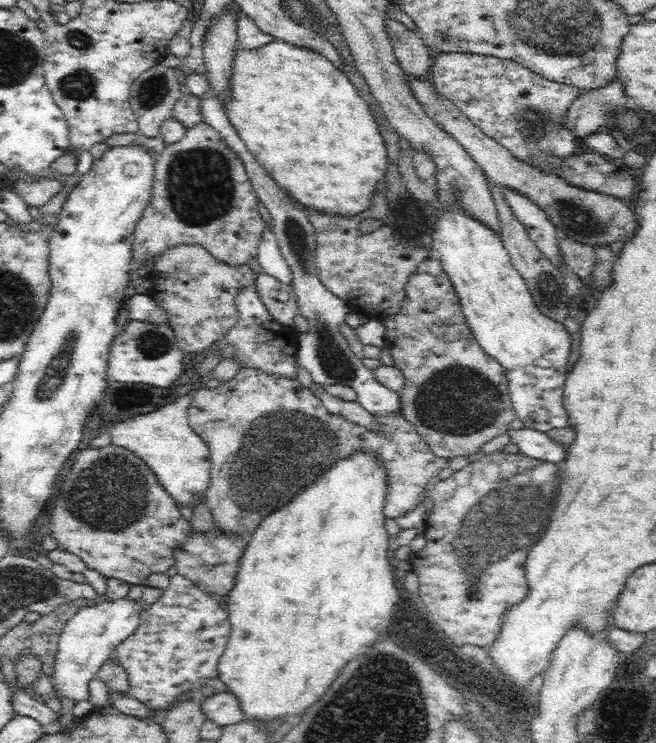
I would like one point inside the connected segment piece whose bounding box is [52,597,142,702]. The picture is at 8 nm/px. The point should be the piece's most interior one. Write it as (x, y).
(91, 636)

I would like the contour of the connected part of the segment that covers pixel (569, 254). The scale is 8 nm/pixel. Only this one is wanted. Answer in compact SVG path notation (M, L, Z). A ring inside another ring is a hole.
M570 237L559 239L559 247L563 254L565 265L573 270L578 277L590 276L593 272L595 247L593 244L582 244Z

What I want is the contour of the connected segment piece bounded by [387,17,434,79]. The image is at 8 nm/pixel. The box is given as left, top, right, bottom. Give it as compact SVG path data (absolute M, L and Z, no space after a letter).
M387 19L387 32L392 37L393 52L401 70L409 77L428 78L434 58L416 31L396 19Z

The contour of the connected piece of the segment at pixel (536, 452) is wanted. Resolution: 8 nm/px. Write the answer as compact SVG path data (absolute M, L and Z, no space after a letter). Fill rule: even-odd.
M523 427L518 430L510 429L506 433L510 435L512 444L518 446L519 452L530 458L557 464L561 464L566 458L567 446L552 440L546 432Z

